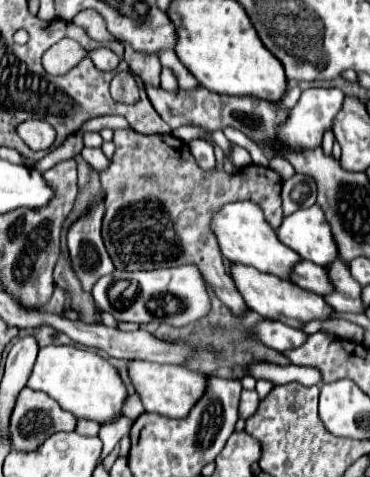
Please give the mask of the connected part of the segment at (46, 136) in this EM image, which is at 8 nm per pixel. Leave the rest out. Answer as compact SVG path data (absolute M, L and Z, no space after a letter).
M25 120L17 126L17 134L21 136L21 140L31 148L31 150L47 150L51 148L53 140L55 140L55 132L49 124L45 124L39 120Z

